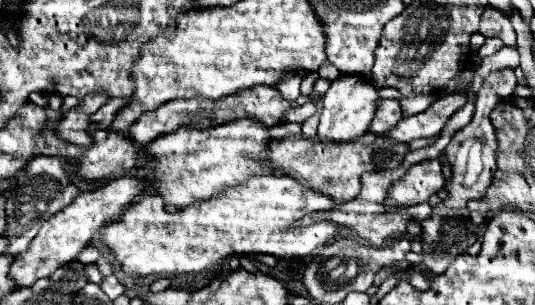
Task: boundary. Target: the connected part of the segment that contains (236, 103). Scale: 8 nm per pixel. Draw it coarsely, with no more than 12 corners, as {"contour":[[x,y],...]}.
{"contour":[[276,87],[172,99],[126,133],[146,147],[180,127],[214,127],[252,115],[274,125],[290,103]]}

